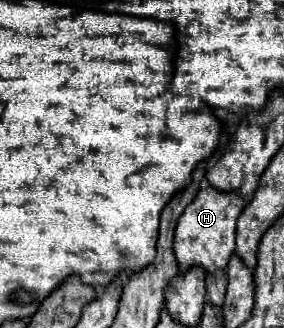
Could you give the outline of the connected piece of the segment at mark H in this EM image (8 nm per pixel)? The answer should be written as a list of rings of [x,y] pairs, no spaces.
[[[208,187],[198,191],[196,199],[184,209],[176,225],[174,237],[174,253],[178,259],[180,273],[192,267],[204,267],[208,273],[226,269],[230,255],[236,249],[236,221],[244,209],[246,201],[238,193],[224,193]]]

